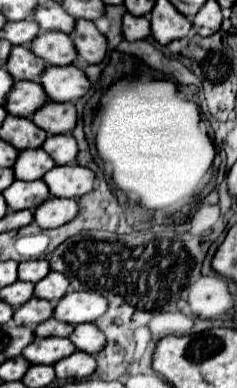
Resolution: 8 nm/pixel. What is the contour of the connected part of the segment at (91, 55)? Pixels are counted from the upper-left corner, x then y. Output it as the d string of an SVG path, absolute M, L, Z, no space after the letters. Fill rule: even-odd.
M78 20L72 38L74 38L78 54L88 64L98 64L98 62L104 60L104 56L106 56L106 38L104 38L104 34L98 32L94 22Z

